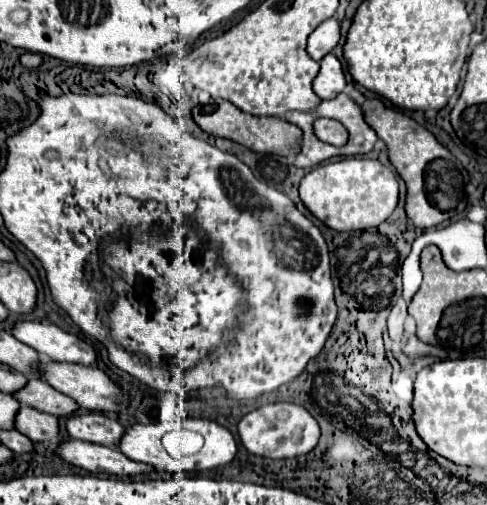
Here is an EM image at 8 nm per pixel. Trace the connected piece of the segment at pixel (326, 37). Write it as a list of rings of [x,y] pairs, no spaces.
[[[330,17],[308,37],[306,51],[312,59],[320,61],[338,45],[338,41],[340,41],[340,23],[336,17]]]

